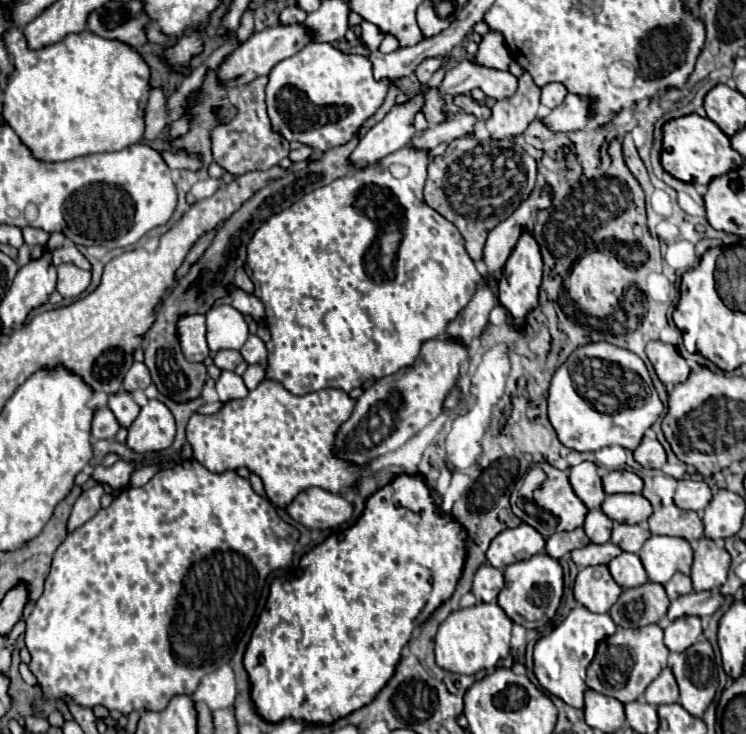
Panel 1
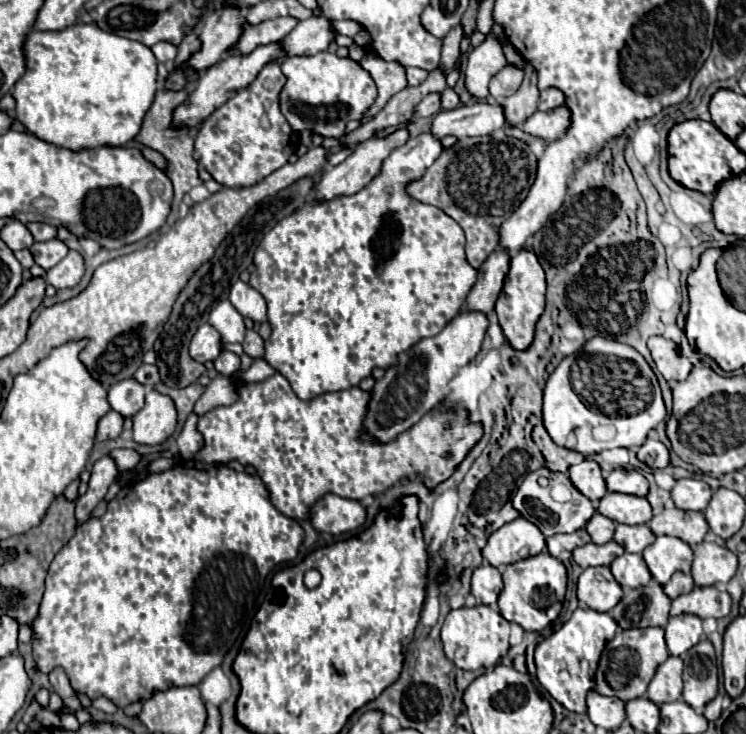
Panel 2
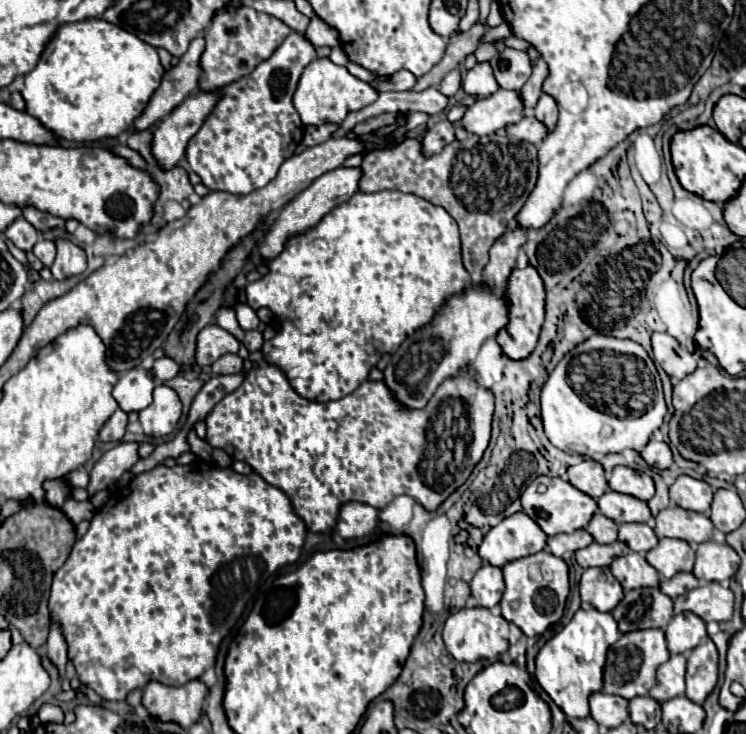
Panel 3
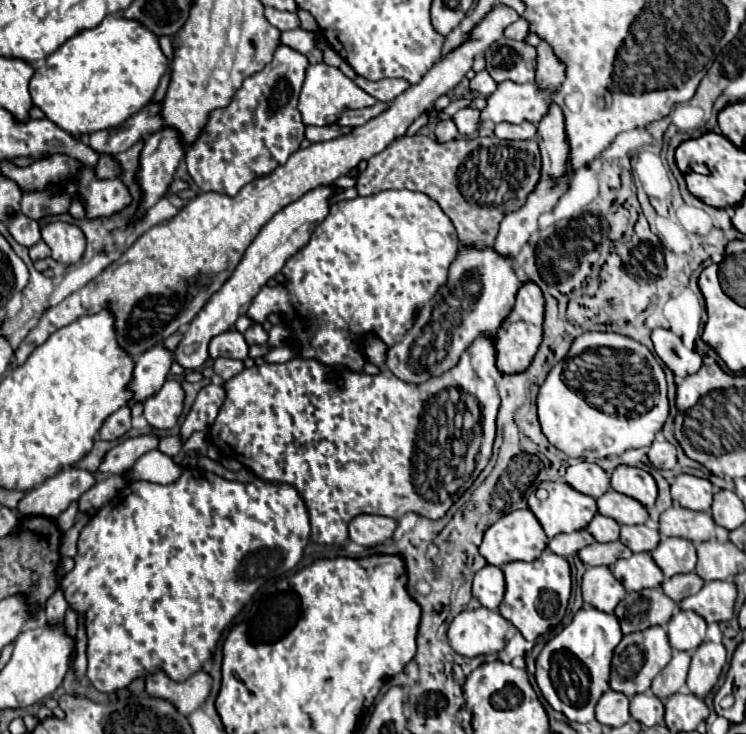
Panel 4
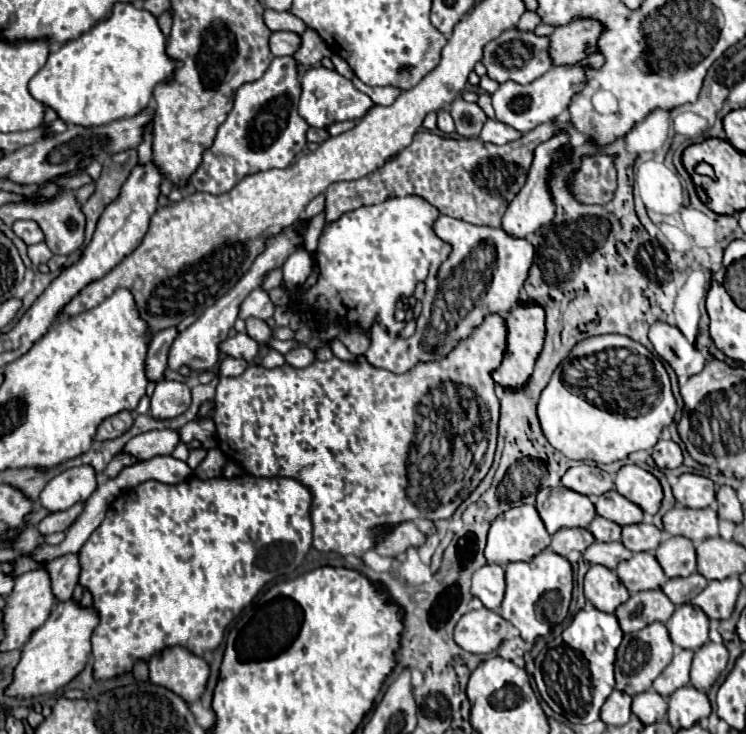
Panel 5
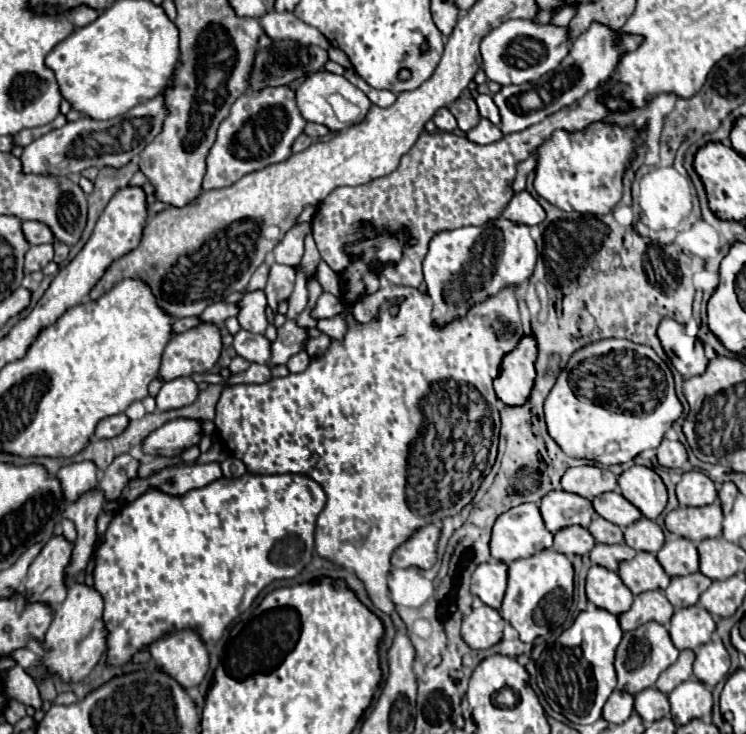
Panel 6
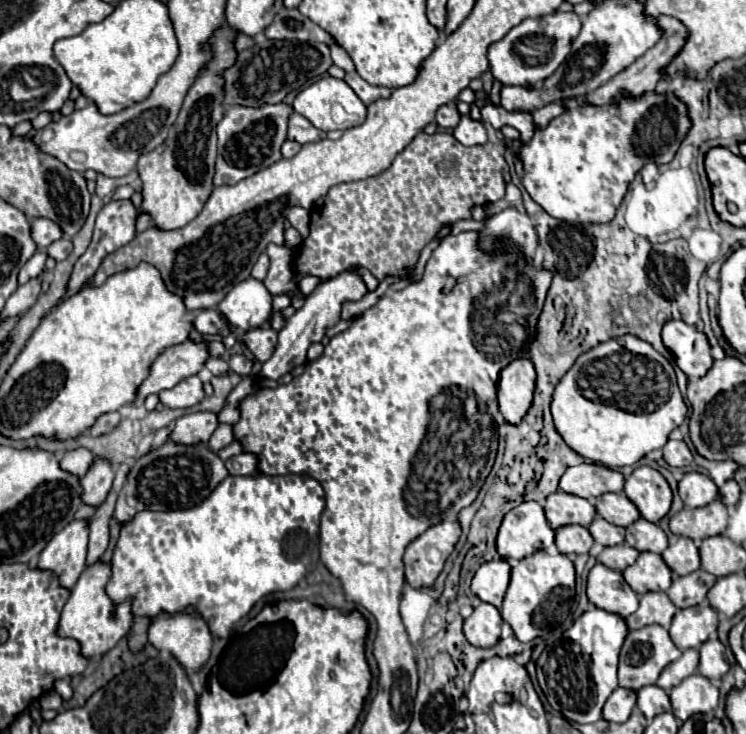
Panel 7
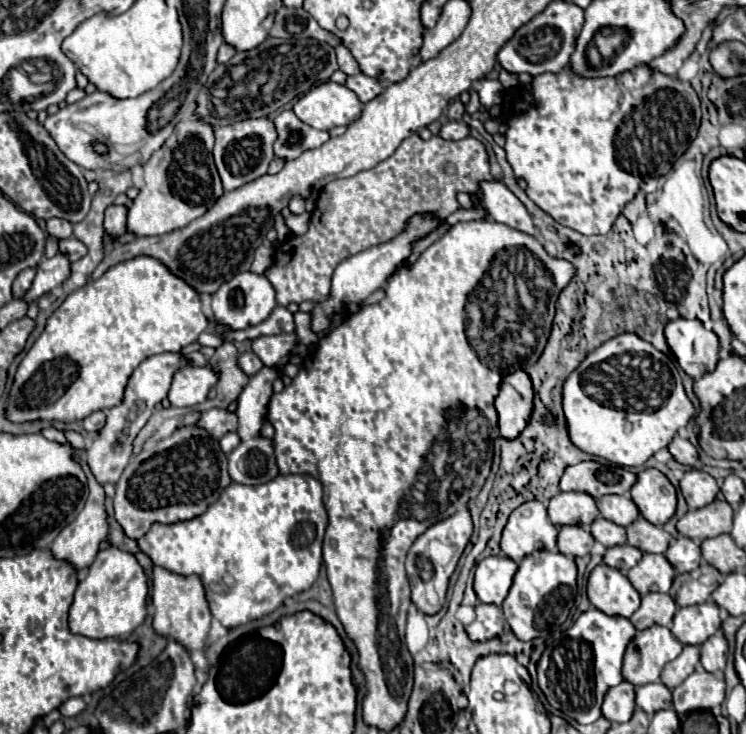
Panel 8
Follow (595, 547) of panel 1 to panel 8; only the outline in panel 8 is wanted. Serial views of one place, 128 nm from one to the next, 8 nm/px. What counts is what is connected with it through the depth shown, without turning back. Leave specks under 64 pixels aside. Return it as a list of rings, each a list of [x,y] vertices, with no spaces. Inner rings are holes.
[[[614,546],[614,548],[608,548],[606,554],[604,554],[604,564],[612,566],[612,568],[618,568],[622,574],[628,574],[630,568],[634,568],[642,558],[642,552],[634,546]]]

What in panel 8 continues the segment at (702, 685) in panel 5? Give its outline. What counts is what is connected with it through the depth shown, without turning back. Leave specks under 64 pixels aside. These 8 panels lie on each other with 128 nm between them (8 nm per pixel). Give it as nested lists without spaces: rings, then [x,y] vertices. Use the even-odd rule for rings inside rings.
[[[718,630],[718,634],[714,634],[712,638],[708,638],[702,644],[700,662],[702,662],[702,666],[708,672],[724,670],[724,666],[726,666],[726,652],[728,652],[728,642],[726,642],[722,630]]]

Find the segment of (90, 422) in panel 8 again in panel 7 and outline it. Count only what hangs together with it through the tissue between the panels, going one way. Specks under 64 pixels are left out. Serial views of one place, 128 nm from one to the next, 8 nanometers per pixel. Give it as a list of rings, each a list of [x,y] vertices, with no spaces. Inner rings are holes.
[[[108,412],[108,414],[98,416],[96,422],[94,422],[94,426],[90,428],[90,434],[92,434],[92,436],[100,436],[100,434],[110,432],[110,430],[120,422],[120,418],[122,418],[122,416],[120,416],[118,412]]]

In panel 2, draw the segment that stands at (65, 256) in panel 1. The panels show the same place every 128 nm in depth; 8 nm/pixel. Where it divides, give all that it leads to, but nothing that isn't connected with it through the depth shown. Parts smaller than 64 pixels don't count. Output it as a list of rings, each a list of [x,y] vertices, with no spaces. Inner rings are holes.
[[[54,238],[54,240],[48,240],[48,242],[34,242],[30,246],[30,252],[34,254],[34,260],[38,266],[42,266],[44,270],[50,270],[54,264],[60,262],[60,258],[66,256],[68,248],[62,240]]]

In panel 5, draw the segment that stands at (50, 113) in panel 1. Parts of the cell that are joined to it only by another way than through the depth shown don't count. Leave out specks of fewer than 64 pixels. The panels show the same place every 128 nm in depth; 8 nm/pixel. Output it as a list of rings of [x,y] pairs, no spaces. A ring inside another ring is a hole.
[[[118,2],[106,20],[50,52],[42,70],[30,80],[30,94],[54,108],[66,124],[102,126],[138,114],[148,106],[154,86],[170,82],[178,66],[180,62],[166,54],[158,18],[136,4]]]

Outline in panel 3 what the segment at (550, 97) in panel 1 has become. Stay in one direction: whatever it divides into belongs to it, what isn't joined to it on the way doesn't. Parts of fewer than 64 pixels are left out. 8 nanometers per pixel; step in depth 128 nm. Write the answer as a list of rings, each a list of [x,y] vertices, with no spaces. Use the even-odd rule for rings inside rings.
[[[542,94],[536,108],[534,108],[534,116],[546,126],[546,130],[554,130],[556,122],[558,122],[558,106],[554,102],[554,98],[550,98],[548,94]]]

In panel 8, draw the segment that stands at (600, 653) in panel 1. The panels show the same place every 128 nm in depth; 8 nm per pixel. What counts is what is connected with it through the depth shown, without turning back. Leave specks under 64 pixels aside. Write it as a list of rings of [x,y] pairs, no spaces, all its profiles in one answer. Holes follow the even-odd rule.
[[[664,626],[638,632],[626,648],[622,674],[634,686],[660,682],[662,668],[682,652],[682,644]]]

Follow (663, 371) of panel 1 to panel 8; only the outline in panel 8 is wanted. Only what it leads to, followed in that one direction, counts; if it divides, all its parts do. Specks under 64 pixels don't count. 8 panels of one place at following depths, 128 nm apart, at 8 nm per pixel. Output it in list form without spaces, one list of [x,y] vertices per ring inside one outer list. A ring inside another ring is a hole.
[[[678,318],[666,324],[666,340],[680,368],[694,380],[708,374],[718,364],[720,340],[712,330],[706,330],[698,318]]]

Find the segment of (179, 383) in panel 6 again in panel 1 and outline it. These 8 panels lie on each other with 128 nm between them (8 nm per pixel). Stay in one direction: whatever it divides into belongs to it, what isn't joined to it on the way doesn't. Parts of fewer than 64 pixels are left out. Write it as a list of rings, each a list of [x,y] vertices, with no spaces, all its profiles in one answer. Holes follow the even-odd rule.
[[[148,400],[138,418],[128,428],[126,444],[134,452],[158,452],[172,444],[176,436],[174,416],[160,400]]]

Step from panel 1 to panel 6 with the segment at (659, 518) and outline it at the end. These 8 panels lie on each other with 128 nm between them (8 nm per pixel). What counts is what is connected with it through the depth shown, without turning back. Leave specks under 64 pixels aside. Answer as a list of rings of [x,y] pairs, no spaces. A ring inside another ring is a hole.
[[[718,502],[702,508],[680,506],[666,516],[666,528],[692,542],[716,538],[722,534],[722,506]]]

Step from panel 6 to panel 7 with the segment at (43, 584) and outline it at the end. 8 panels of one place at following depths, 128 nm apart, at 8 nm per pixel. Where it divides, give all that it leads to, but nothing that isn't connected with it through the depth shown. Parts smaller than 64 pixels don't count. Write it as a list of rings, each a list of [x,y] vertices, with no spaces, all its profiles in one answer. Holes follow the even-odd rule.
[[[72,520],[64,530],[54,534],[42,550],[38,568],[58,574],[64,588],[74,588],[78,576],[86,568],[88,554],[88,520]]]

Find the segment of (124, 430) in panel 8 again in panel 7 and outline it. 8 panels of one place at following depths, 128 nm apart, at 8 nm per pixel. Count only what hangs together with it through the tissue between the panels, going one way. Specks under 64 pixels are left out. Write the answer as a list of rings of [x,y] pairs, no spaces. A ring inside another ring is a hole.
[[[186,340],[184,344],[164,350],[152,364],[146,380],[138,386],[134,406],[142,406],[150,394],[160,394],[162,390],[174,388],[180,380],[198,374],[208,358],[206,344],[194,344]],[[94,458],[90,470],[84,474],[82,478],[82,486],[84,486],[84,496],[82,500],[86,504],[92,504],[92,506],[100,506],[106,498],[106,494],[110,492],[112,488],[112,482],[114,482],[114,468],[112,468],[112,462],[108,458]]]

